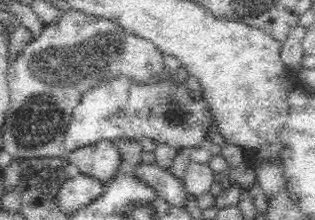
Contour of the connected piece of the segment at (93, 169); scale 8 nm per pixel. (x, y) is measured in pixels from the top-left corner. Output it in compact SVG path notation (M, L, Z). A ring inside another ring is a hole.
M108 140L78 146L70 150L66 158L69 163L76 165L80 172L102 178L104 187L113 180L122 163L118 148Z

